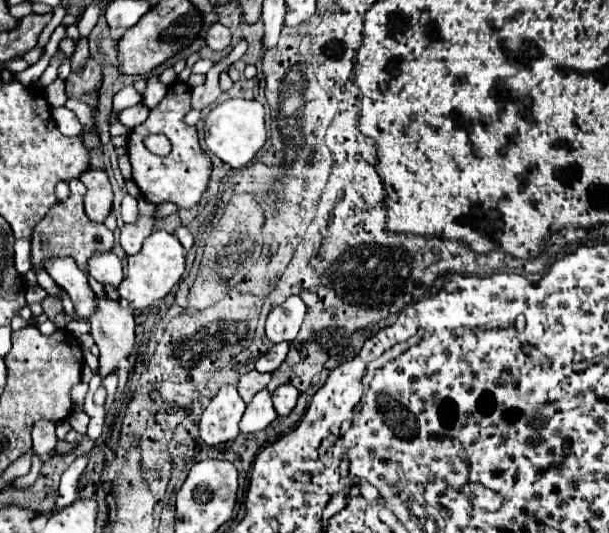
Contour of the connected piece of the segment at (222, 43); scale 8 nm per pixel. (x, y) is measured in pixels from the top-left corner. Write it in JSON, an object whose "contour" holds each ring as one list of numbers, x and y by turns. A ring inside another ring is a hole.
{"contour":[[214,22,210,26,210,30,206,32,206,46,216,48,216,50,224,50,230,46,230,30,226,26,222,26,220,22]]}

